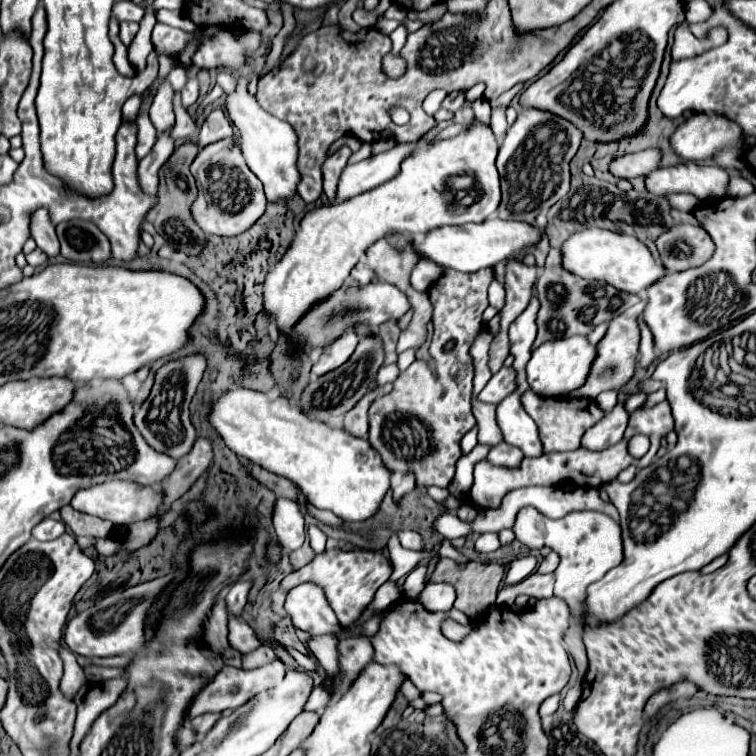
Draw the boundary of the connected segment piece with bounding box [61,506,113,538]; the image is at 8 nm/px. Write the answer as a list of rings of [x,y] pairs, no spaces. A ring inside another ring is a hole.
[[[71,506],[61,508],[61,520],[71,528],[75,536],[107,536],[113,528],[109,520],[101,520],[95,516],[87,516],[81,512],[75,512]]]

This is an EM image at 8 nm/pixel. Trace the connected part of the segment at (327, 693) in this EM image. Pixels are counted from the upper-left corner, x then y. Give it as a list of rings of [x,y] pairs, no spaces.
[[[317,686],[317,688],[313,690],[313,694],[307,698],[303,710],[305,710],[305,712],[323,710],[329,700],[331,700],[331,690],[329,690],[329,688],[323,688],[323,686]]]

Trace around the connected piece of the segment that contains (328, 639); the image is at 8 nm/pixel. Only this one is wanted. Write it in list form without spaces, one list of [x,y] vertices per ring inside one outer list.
[[[333,634],[325,636],[315,636],[309,642],[309,650],[315,654],[317,662],[321,668],[325,668],[325,674],[329,678],[335,678],[339,674],[339,654],[337,654],[337,644],[339,640]]]

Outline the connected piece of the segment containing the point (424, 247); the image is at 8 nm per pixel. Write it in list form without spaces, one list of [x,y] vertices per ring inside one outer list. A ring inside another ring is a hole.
[[[487,218],[481,224],[463,224],[463,226],[441,226],[433,228],[423,236],[421,242],[413,242],[409,248],[415,256],[423,256],[433,260],[443,268],[453,268],[461,272],[477,272],[483,268],[491,268],[501,260],[507,260],[521,250],[529,250],[535,242],[539,242],[541,234],[535,226],[525,222],[501,220],[501,218]]]

